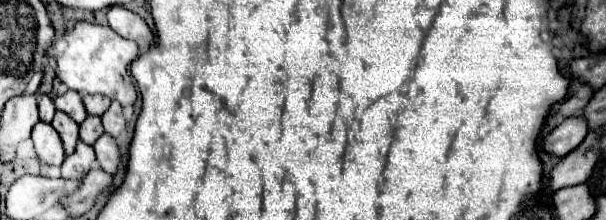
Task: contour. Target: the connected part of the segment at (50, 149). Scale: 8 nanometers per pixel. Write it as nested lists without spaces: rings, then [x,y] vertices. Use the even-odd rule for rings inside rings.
[[[39,121],[33,127],[33,143],[35,143],[35,151],[39,155],[39,159],[47,165],[61,165],[65,159],[65,151],[63,151],[63,143],[59,139],[59,133],[49,125]]]

